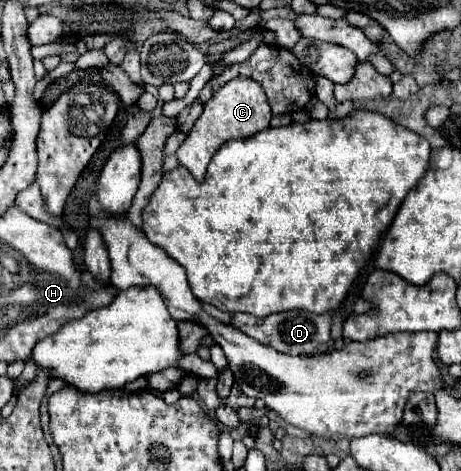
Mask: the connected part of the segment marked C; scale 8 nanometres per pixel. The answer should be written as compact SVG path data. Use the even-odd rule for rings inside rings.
M241 76L233 78L225 86L221 86L213 94L213 98L205 104L203 114L197 118L185 142L179 146L177 160L181 166L189 170L189 174L197 182L203 182L207 164L213 158L213 154L219 150L219 146L223 146L227 140L241 140L265 130L269 126L269 120L271 120L271 108L263 88L251 78L241 78Z

